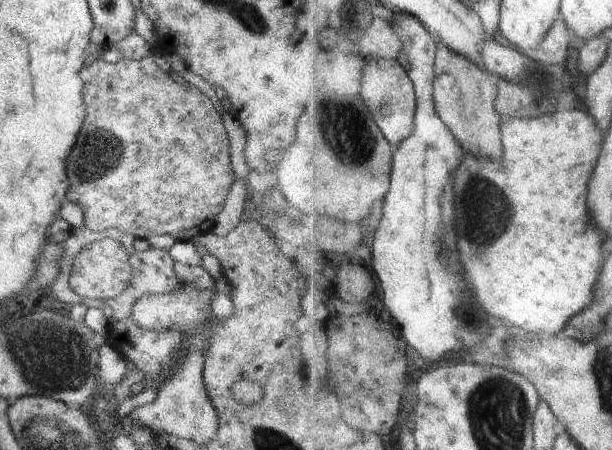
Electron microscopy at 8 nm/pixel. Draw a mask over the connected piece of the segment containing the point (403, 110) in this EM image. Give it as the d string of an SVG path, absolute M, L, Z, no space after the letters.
M369 56L365 59L363 83L359 95L370 107L376 123L380 125L390 143L393 143L394 148L397 149L402 147L402 143L406 139L410 139L414 135L414 129L416 129L417 88L410 77L410 71L404 69L400 61L378 56Z

